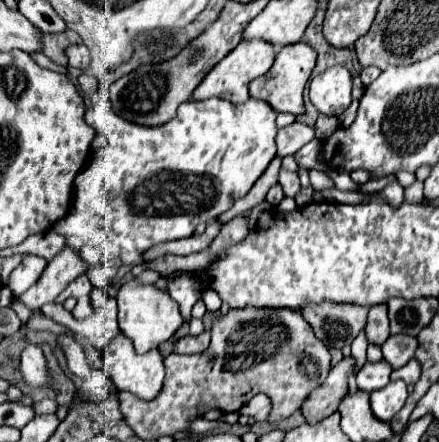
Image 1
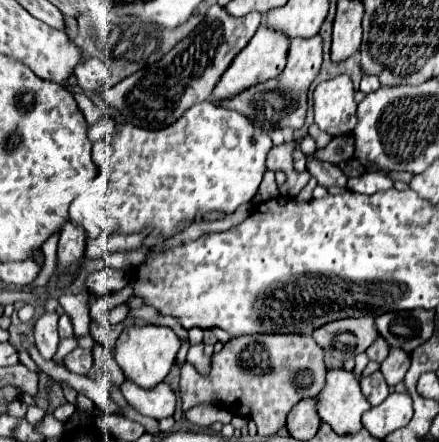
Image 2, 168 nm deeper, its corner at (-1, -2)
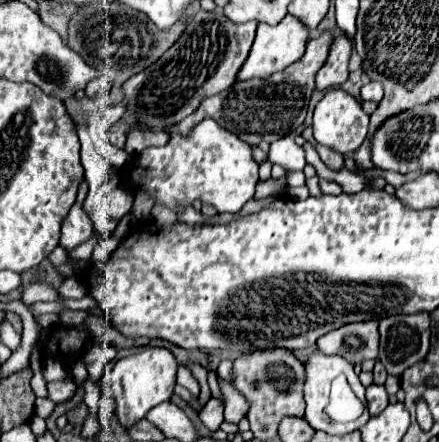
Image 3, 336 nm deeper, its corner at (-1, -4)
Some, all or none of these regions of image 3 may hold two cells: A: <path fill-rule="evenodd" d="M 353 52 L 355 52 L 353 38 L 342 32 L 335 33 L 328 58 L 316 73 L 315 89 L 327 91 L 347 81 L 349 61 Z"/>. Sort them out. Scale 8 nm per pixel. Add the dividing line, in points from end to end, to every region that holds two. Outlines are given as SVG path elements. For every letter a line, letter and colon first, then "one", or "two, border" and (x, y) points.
A: one

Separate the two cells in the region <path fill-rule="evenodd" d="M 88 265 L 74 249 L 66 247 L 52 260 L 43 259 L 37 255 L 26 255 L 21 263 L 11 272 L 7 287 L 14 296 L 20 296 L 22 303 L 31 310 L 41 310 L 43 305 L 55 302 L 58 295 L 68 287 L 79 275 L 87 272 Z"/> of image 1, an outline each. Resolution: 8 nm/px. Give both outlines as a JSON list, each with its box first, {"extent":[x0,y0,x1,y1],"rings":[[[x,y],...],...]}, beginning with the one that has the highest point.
[{"extent":[20,247,88,310],"rings":[[[66,247],[52,260],[48,260],[39,280],[20,295],[22,303],[31,310],[41,310],[43,305],[55,302],[58,295],[79,275],[87,272],[88,265],[74,249]]]},{"extent":[7,255,48,296],"rings":[[[26,255],[21,263],[11,272],[7,287],[11,289],[14,296],[20,296],[30,289],[39,280],[48,265],[48,260],[37,255]]]}]

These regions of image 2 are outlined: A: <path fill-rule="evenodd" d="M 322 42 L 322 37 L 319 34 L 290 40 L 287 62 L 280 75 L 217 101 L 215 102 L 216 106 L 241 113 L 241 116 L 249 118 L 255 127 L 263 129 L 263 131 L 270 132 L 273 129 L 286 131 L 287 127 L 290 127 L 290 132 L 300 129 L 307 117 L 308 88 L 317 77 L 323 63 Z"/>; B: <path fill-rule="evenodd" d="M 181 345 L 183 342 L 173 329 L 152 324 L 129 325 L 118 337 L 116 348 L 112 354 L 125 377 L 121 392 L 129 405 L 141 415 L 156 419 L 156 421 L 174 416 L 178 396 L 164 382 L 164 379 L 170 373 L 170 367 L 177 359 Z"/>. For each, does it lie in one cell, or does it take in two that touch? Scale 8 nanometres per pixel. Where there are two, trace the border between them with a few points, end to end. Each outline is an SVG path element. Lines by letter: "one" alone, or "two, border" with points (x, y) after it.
A: one
B: two, border (125, 380), (130, 380), (145, 390), (154, 388), (160, 382), (163, 382)

